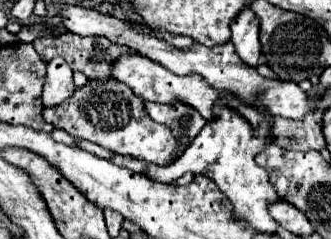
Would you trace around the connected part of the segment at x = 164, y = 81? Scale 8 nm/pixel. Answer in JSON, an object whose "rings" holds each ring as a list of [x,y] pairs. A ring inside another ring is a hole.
{"rings":[[[124,55],[118,59],[118,63],[114,65],[112,69],[112,77],[126,83],[138,97],[146,99],[146,101],[154,101],[154,103],[174,103],[174,101],[180,101],[180,103],[186,103],[186,105],[192,105],[206,121],[212,119],[214,111],[214,103],[218,99],[224,99],[228,97],[228,93],[222,93],[222,91],[216,91],[212,89],[200,75],[174,75],[172,71],[168,71],[166,67],[162,67],[160,63],[154,63],[142,55]]]}

